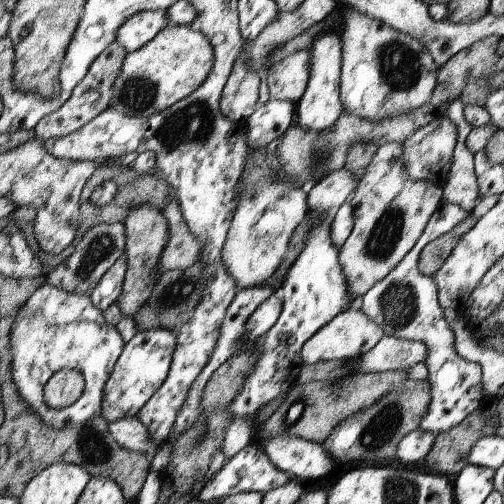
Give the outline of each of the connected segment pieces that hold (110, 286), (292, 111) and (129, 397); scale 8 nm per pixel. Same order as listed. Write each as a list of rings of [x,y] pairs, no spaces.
[[[122,254],[110,267],[110,270],[102,276],[96,288],[92,291],[91,300],[102,312],[114,303],[122,294],[122,286],[127,271],[128,258]]]
[[[272,100],[245,120],[246,146],[251,150],[262,148],[273,140],[282,137],[296,119],[296,104],[290,100]]]
[[[137,330],[132,339],[125,344],[109,380],[106,380],[100,412],[109,423],[138,416],[141,408],[157,394],[168,378],[176,346],[177,337],[172,330]]]

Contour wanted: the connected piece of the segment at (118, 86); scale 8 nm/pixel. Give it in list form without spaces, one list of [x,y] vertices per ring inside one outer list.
[[[168,25],[148,44],[126,53],[122,68],[112,84],[110,109],[128,116],[148,118],[165,111],[196,92],[214,68],[214,48],[208,36],[192,25]]]

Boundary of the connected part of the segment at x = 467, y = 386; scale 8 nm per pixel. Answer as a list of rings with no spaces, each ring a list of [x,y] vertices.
[[[441,203],[414,248],[358,302],[361,311],[382,328],[384,335],[426,344],[428,350],[425,364],[429,372],[431,401],[419,427],[435,435],[458,426],[466,416],[470,416],[488,399],[483,389],[482,368],[478,362],[459,356],[454,348],[454,332],[444,319],[434,277],[418,272],[420,254],[426,244],[450,232],[462,220],[468,218],[469,214],[458,204]]]

